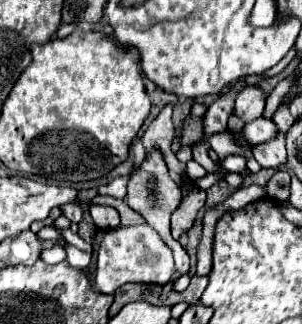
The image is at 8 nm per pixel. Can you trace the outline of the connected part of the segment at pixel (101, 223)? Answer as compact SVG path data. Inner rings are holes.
M91 206L89 214L91 214L95 226L101 228L101 230L115 230L115 228L119 228L119 222L121 222L119 212L115 208L111 208L111 206Z

